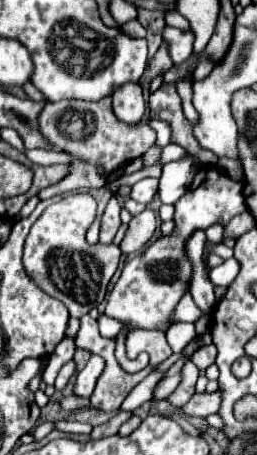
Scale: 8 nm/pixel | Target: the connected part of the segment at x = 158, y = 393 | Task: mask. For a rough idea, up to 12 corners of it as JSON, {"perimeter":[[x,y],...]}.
{"perimeter":[[180,374],[164,378],[154,388],[154,400],[166,400],[178,386]]}

